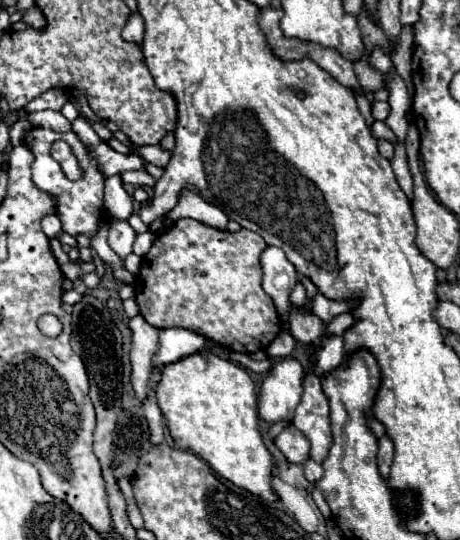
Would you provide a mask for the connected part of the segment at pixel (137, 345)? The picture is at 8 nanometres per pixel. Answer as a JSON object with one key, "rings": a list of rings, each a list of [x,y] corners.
{"rings":[[[135,316],[129,322],[131,330],[131,382],[139,400],[147,396],[147,376],[151,374],[151,352],[155,352],[155,340],[159,330],[145,322],[143,316]]]}

